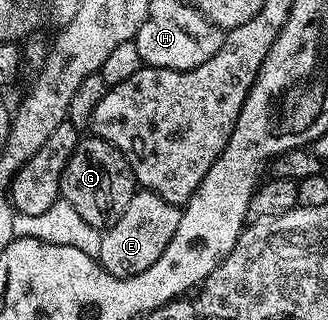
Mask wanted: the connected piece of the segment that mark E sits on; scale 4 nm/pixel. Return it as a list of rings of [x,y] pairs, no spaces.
[[[134,191],[131,202],[127,202],[127,210],[123,210],[116,222],[101,232],[102,249],[97,259],[114,278],[143,274],[143,270],[163,254],[167,242],[171,242],[180,217],[181,208],[166,202],[158,192]]]

